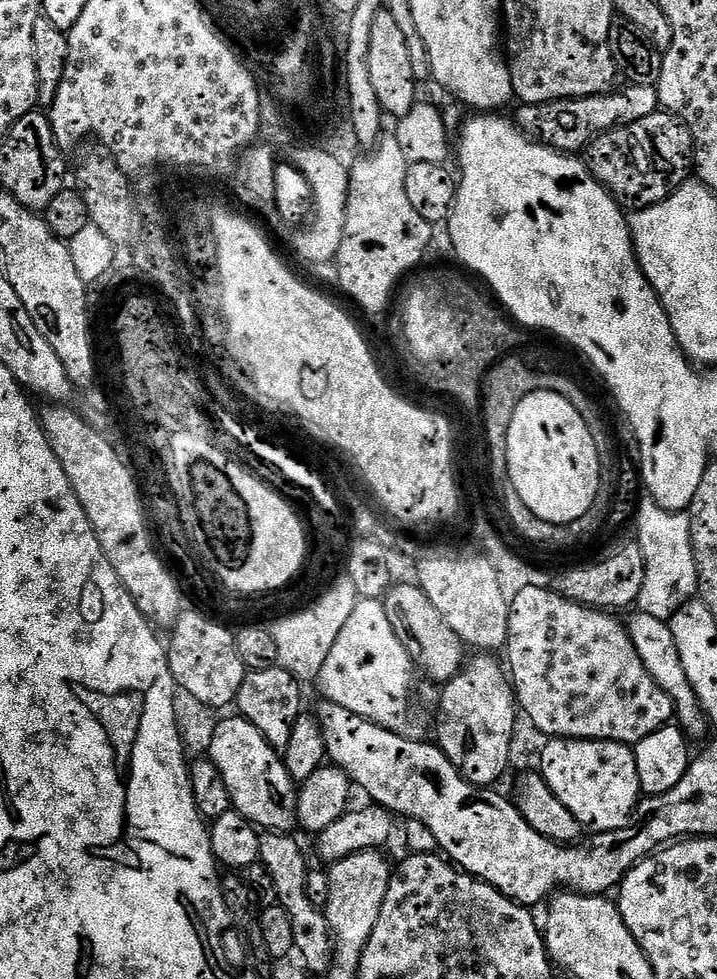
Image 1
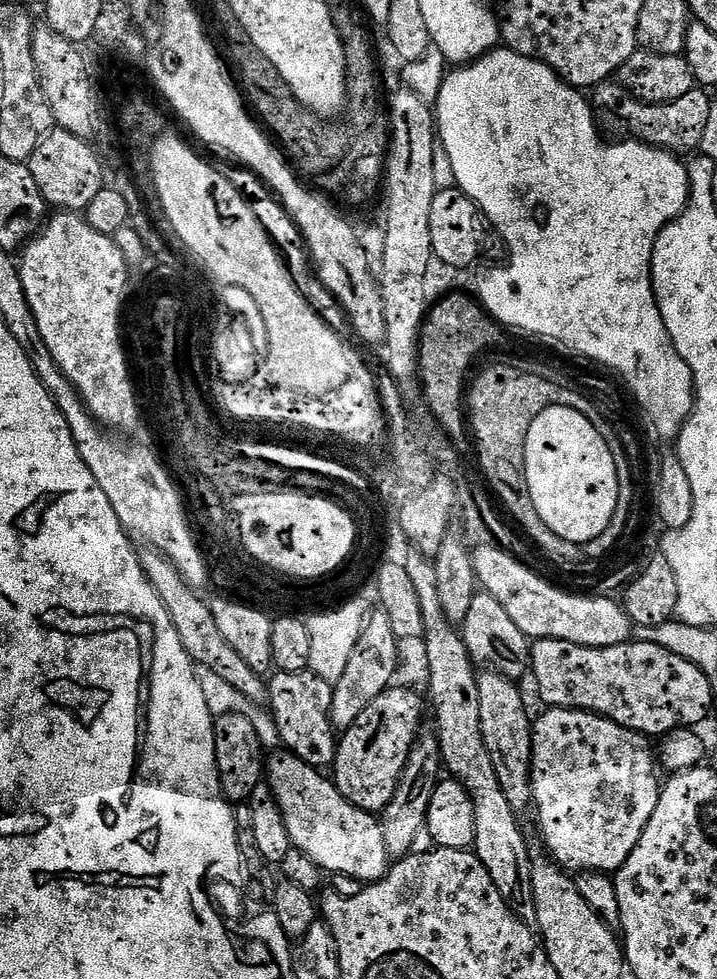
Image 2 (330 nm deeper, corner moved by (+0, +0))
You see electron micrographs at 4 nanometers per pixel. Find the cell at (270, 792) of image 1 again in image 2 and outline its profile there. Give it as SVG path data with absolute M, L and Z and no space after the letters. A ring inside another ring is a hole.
M276 750L266 760L266 780L276 795L293 848L302 850L325 873L337 872L360 882L375 882L388 875L390 857L379 819L355 808L328 780L323 771L312 768L286 750Z

